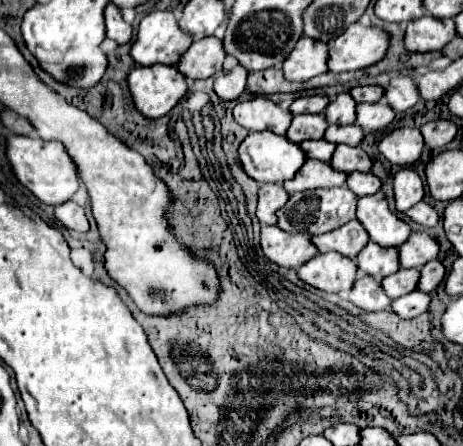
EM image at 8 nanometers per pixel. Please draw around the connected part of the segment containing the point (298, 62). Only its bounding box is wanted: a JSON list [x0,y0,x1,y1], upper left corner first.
[284,36,328,82]

